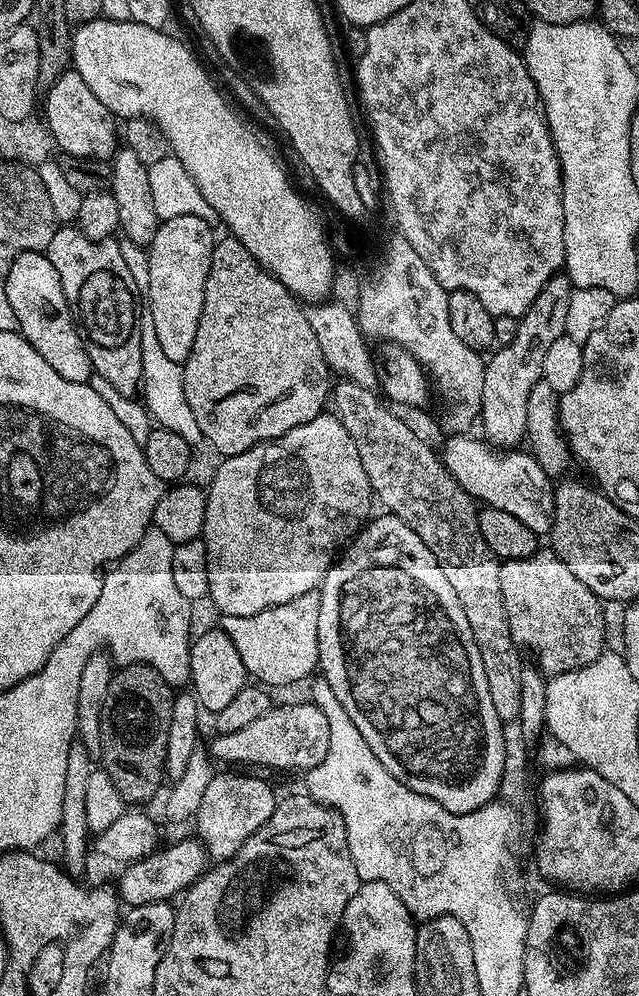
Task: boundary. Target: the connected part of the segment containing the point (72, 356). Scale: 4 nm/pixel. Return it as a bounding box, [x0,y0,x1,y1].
[2,252,94,383]

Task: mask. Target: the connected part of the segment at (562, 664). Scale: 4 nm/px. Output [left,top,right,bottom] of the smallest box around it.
[500,550,606,678]

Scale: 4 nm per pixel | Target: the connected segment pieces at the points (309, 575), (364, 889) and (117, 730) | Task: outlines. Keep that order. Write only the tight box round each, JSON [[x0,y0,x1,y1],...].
[[202,414,374,617],[342,881,418,978],[98,664,174,806]]

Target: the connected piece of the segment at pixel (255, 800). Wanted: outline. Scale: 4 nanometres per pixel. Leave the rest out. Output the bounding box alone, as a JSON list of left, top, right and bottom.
[194,770,278,861]

